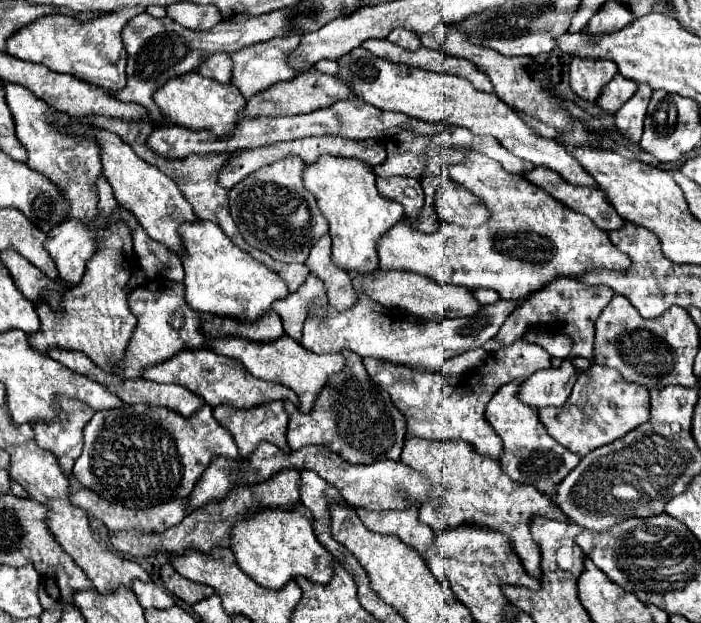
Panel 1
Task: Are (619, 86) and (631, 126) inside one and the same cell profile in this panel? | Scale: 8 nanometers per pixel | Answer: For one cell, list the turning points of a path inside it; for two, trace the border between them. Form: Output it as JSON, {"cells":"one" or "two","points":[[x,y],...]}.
{"cells":"two","points":[[615,114],[636,93],[638,84]]}

